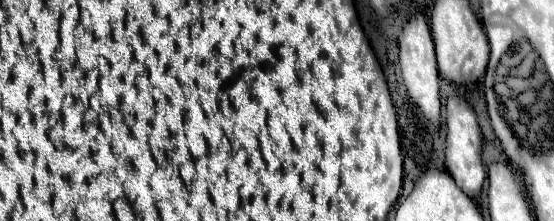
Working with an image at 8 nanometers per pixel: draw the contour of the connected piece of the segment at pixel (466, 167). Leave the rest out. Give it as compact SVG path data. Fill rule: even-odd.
M450 96L446 102L446 140L444 140L444 154L446 154L446 168L460 190L464 190L470 198L476 198L482 190L486 172L482 166L482 136L476 120L474 108L460 96Z

